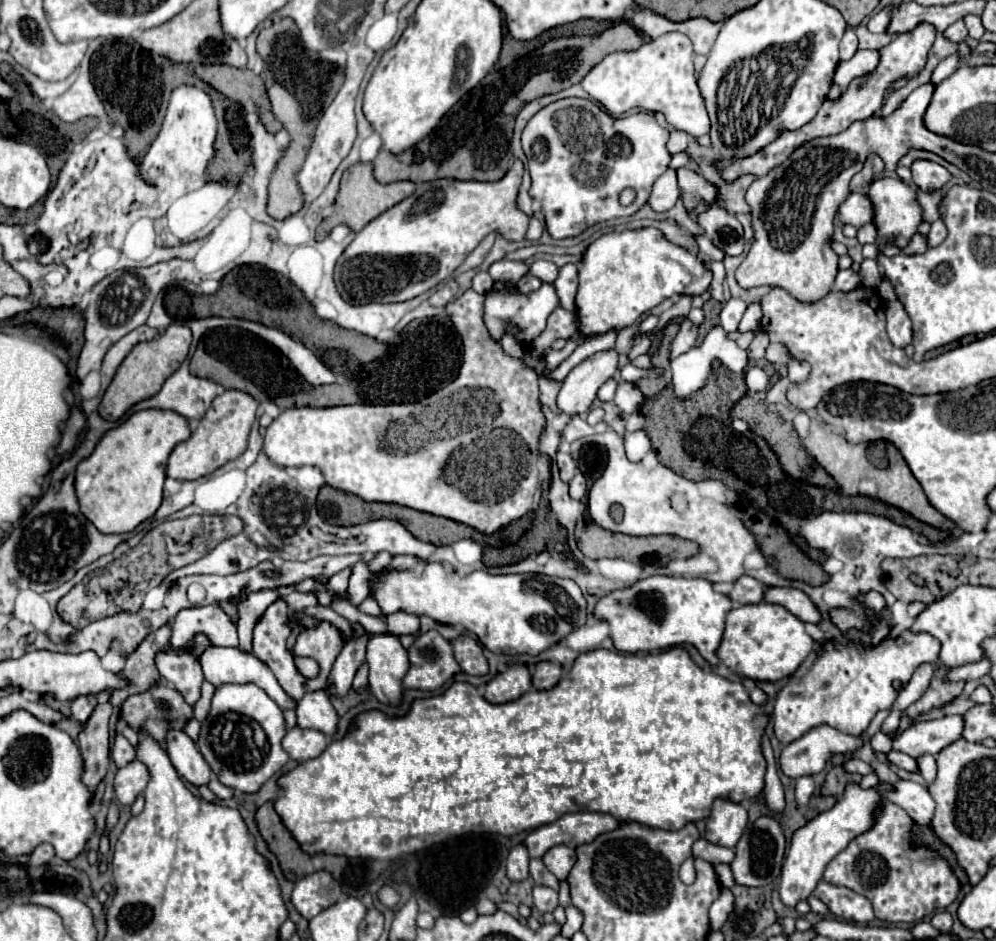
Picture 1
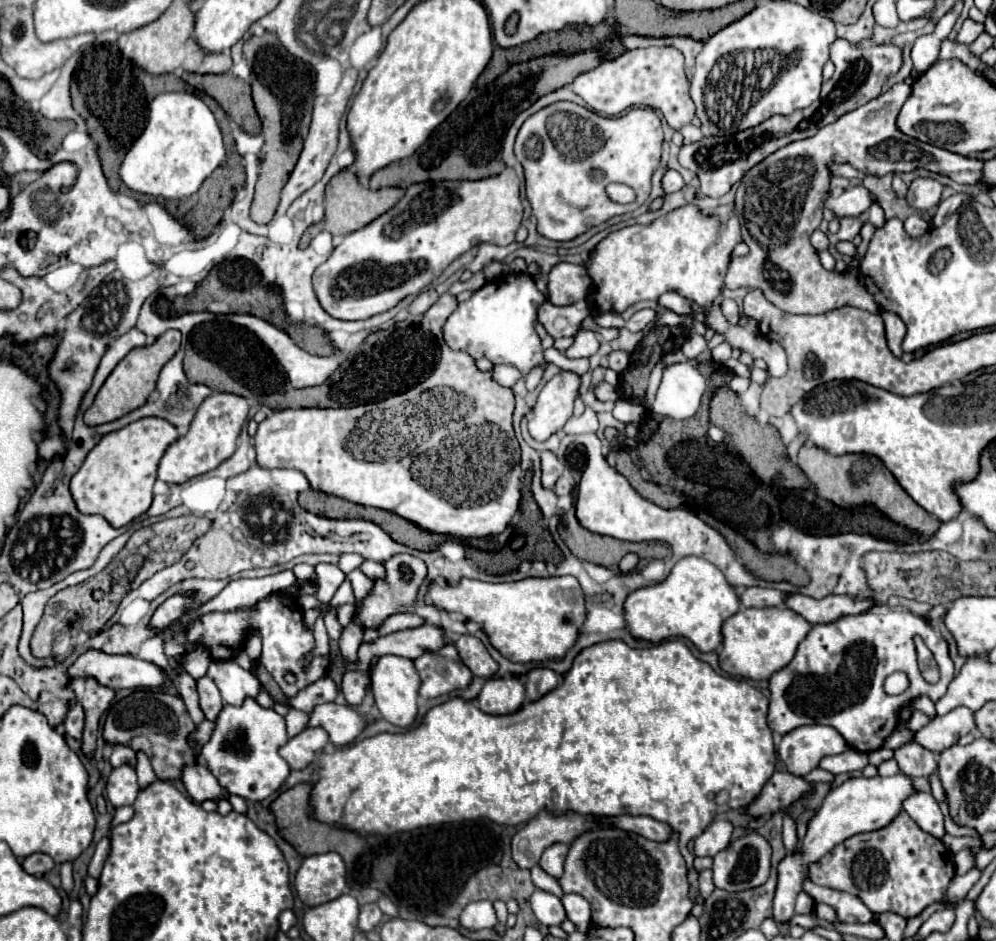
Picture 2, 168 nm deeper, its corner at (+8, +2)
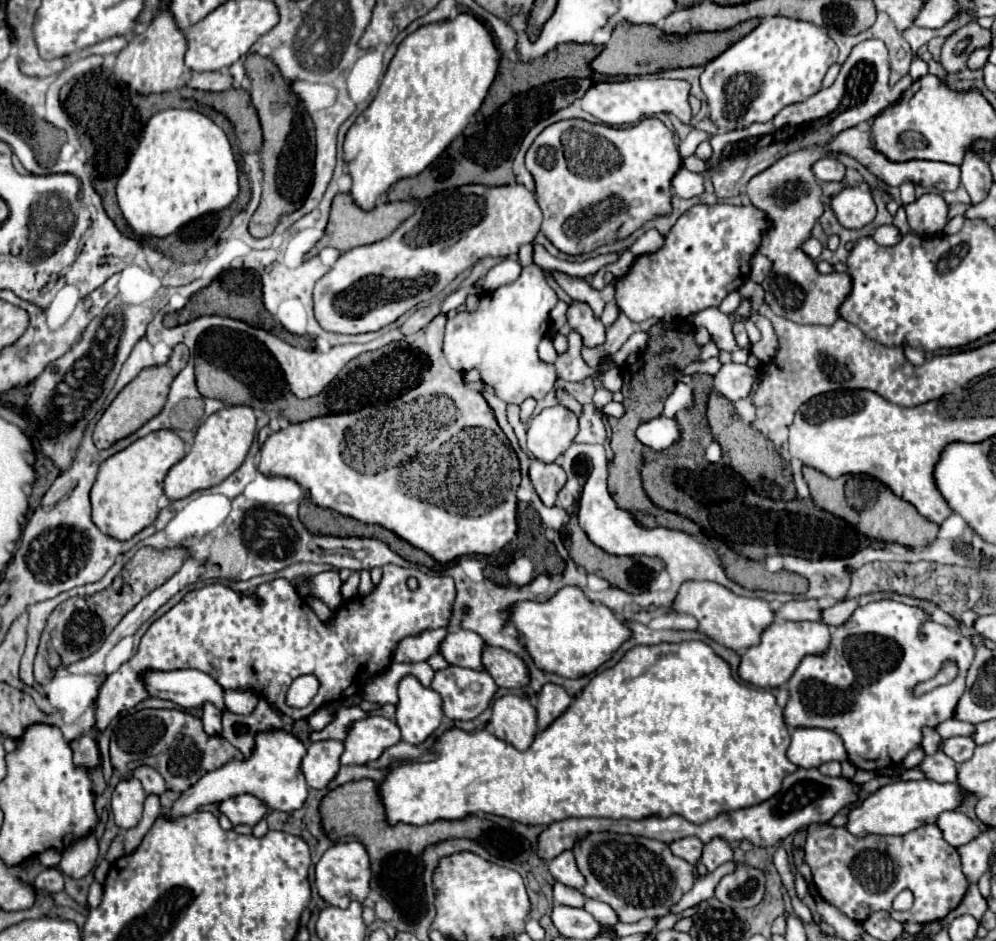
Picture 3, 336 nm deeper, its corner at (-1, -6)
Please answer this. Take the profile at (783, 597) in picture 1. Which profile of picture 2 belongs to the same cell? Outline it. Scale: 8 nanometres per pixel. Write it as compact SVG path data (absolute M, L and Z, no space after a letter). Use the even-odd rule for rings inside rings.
M791 594L785 600L787 608L801 614L811 624L825 624L837 620L841 614L859 614L865 612L877 602L873 598L853 598L853 596L827 596L815 600L803 594Z

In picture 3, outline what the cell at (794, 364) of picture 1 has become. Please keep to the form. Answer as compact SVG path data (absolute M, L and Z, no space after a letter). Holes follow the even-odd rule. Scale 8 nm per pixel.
M704 308L696 314L690 314L686 320L696 328L706 328L712 336L712 342L720 350L728 350L728 352L738 350L738 342L732 332L732 320L728 314L722 314L718 308Z

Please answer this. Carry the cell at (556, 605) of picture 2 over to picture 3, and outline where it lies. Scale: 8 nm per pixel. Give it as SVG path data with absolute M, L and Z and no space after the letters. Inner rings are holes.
M566 586L546 602L514 602L506 608L506 614L506 622L518 630L520 642L536 668L564 678L580 678L594 672L630 636L628 626L610 608L590 602L578 586Z

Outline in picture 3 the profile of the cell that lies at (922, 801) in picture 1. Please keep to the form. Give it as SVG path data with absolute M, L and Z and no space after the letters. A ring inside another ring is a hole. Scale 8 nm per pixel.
M954 810L942 812L936 820L936 826L942 830L942 838L954 848L960 848L962 844L970 842L980 832L980 826L976 822L972 822L962 812L954 812Z

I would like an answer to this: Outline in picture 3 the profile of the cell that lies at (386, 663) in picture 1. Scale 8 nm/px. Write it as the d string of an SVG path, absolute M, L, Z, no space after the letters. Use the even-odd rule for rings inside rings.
M406 674L398 682L396 724L402 732L402 740L410 744L424 742L442 722L444 712L440 708L440 696L420 684L412 674Z

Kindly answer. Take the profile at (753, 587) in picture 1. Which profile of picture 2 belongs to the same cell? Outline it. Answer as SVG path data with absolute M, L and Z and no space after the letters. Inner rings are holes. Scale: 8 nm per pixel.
M747 588L741 594L741 608L771 608L771 606L785 606L785 592L773 588Z

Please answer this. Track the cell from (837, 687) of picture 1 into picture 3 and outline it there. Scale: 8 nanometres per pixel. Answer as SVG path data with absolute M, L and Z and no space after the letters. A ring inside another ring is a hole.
M880 600L856 608L842 626L830 628L830 634L832 640L828 650L804 656L792 678L786 682L790 698L784 708L784 722L790 728L824 728L840 734L850 762L856 768L874 772L878 768L896 766L910 750L918 748L922 742L922 726L936 728L936 724L954 716L954 708L964 692L966 672L974 660L972 642L960 632L932 620L924 620L924 612L920 608L894 600ZM920 632L926 634L924 640L920 640ZM946 662L954 662L958 666L958 676L920 698L912 696L910 686L934 678Z

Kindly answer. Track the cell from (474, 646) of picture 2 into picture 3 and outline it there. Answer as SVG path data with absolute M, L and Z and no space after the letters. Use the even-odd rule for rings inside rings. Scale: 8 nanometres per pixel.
M486 646L482 652L482 664L500 688L522 688L528 684L528 670L524 662L502 648Z

